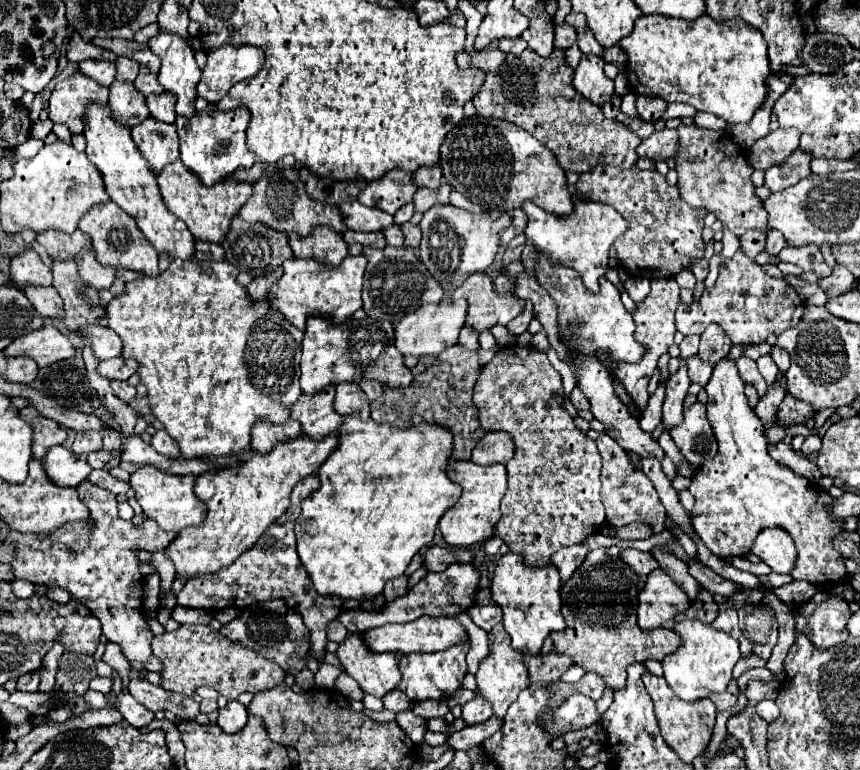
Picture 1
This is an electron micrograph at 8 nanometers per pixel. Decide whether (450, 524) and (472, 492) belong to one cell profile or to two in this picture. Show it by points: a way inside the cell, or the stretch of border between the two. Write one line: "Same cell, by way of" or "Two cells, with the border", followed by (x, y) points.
Same cell, by way of (463, 511)

